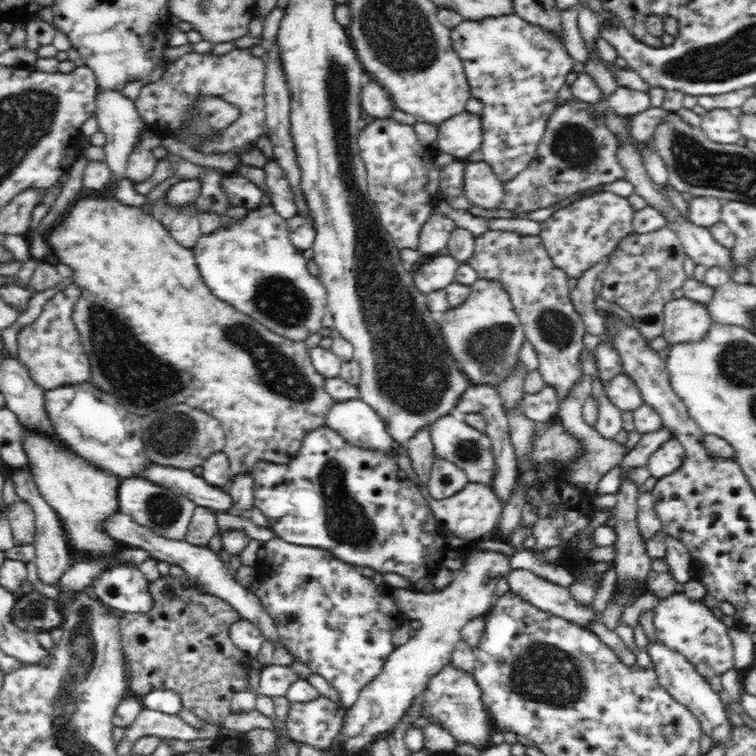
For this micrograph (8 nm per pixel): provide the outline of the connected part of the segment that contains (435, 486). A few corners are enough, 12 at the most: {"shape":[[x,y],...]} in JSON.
{"shape":[[434,456],[428,488],[450,498],[468,482],[460,466]]}

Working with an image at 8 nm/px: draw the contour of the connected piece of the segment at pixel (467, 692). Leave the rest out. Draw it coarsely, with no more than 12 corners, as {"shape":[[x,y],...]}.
{"shape":[[447,665],[421,694],[421,714],[453,743],[490,741],[470,672]]}

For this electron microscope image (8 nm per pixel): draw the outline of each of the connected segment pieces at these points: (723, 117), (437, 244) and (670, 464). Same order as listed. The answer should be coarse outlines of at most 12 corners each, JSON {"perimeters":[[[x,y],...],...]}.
{"perimeters":[[[724,108],[701,116],[704,134],[721,145],[743,138],[737,115]],[[444,212],[431,213],[420,233],[420,254],[447,246],[457,227]],[[675,437],[654,450],[646,466],[658,479],[684,460],[683,445]]]}

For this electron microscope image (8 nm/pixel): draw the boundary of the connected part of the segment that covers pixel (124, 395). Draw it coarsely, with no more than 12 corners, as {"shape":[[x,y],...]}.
{"shape":[[82,198],[47,242],[91,386],[221,420],[232,480],[337,400],[304,340],[212,296],[152,215]]}

